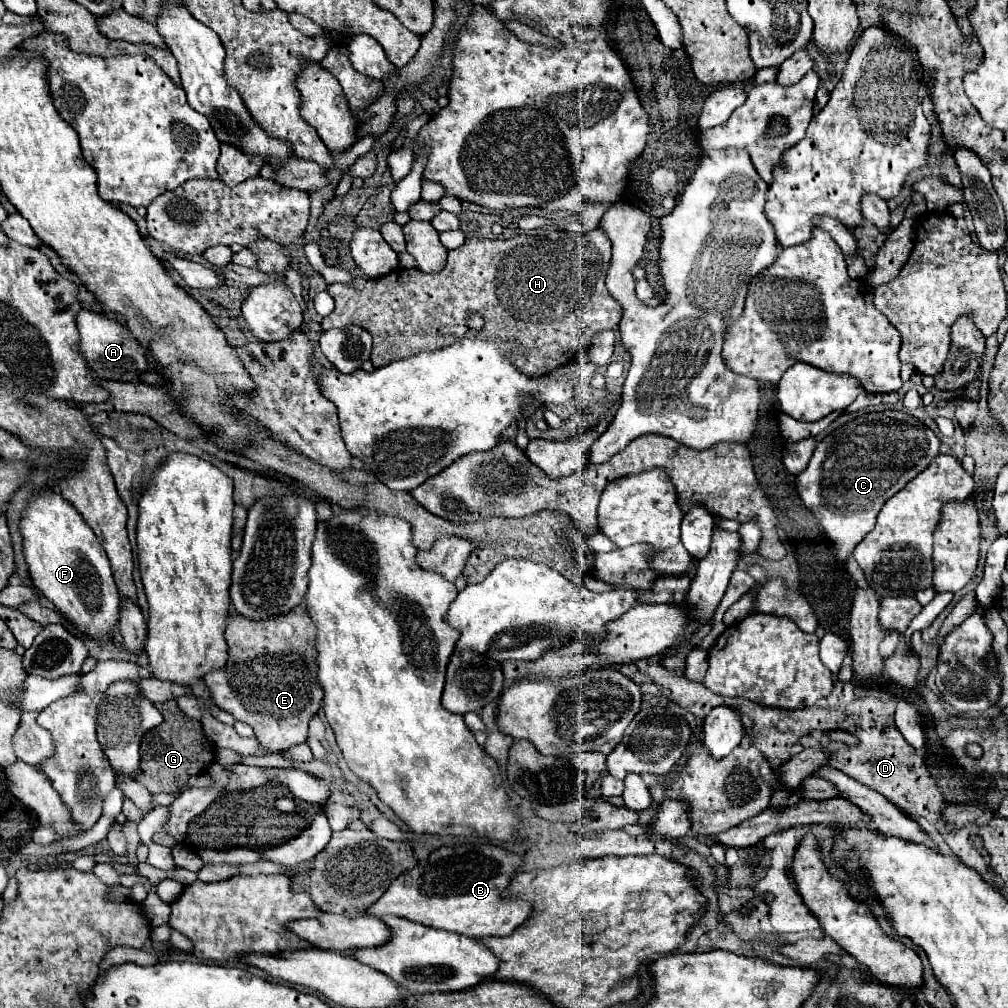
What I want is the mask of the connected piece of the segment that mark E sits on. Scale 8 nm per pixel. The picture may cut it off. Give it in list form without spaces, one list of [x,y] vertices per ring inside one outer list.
[[[296,606],[284,616],[266,620],[250,620],[242,614],[230,614],[226,624],[228,662],[222,668],[210,670],[204,676],[204,684],[210,690],[214,706],[230,712],[236,720],[254,728],[258,742],[270,752],[288,750],[294,744],[302,744],[308,738],[308,722],[322,704],[322,688],[316,682],[316,652],[314,652],[314,624],[306,616],[306,608]]]

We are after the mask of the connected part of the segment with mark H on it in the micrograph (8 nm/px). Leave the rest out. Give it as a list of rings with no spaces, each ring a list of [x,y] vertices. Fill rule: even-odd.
[[[600,228],[576,240],[576,234],[562,234],[548,230],[540,234],[518,234],[508,240],[484,240],[468,238],[460,248],[448,252],[446,266],[438,274],[426,274],[420,270],[396,268],[394,272],[364,280],[354,278],[348,284],[330,284],[326,290],[336,302],[336,308],[326,316],[320,326],[322,330],[342,326],[362,326],[374,338],[370,362],[374,368],[386,366],[400,358],[408,358],[422,350],[438,350],[454,344],[454,340],[466,338],[516,338],[526,344],[528,354],[514,358],[520,372],[528,376],[542,376],[552,368],[572,362],[580,352],[592,346],[592,338],[598,332],[614,330],[620,324],[622,308],[608,294],[604,286],[606,270],[610,262],[610,240]],[[468,314],[480,314],[484,318],[482,330],[470,330],[466,326]]]

